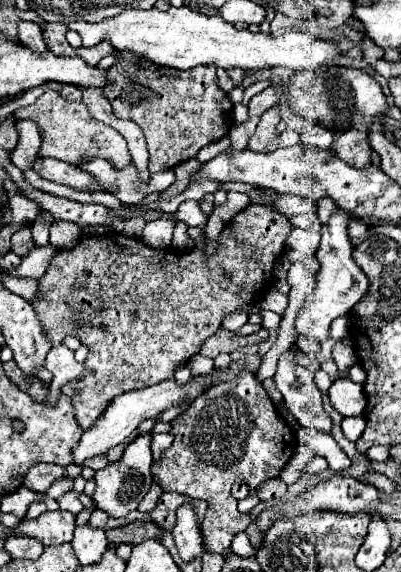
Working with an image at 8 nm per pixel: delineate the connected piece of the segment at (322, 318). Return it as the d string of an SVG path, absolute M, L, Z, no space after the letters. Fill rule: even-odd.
M320 200L318 214L322 222L322 244L318 248L318 260L322 268L318 272L314 294L308 298L308 304L300 310L296 318L296 332L308 334L316 338L318 342L322 342L322 340L328 340L328 330L332 320L350 312L354 304L368 292L368 278L352 260L352 246L350 246L350 236L346 228L348 216L344 216L344 212L340 212L340 208L332 204L332 200Z

